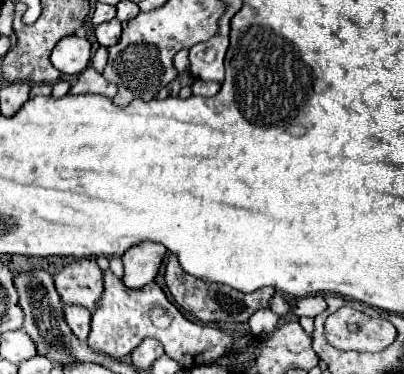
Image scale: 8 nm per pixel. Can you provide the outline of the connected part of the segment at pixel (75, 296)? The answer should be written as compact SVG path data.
M78 259L54 275L54 285L56 285L60 299L66 305L82 305L82 307L94 311L98 307L98 303L102 299L102 291L104 291L102 269L96 265L96 259Z

